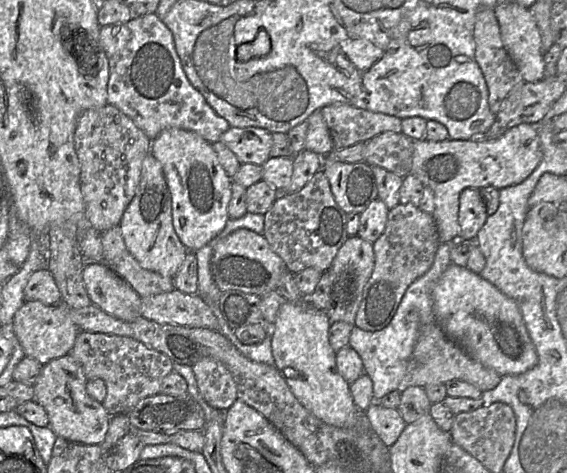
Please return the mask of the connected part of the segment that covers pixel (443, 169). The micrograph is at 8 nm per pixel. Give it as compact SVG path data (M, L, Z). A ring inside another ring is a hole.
M530 123L514 126L496 139L416 140L410 174L418 177L434 192L435 209L432 215L440 243L459 240L459 197L464 189L491 186L500 190L519 184L535 170L542 156L536 124Z

